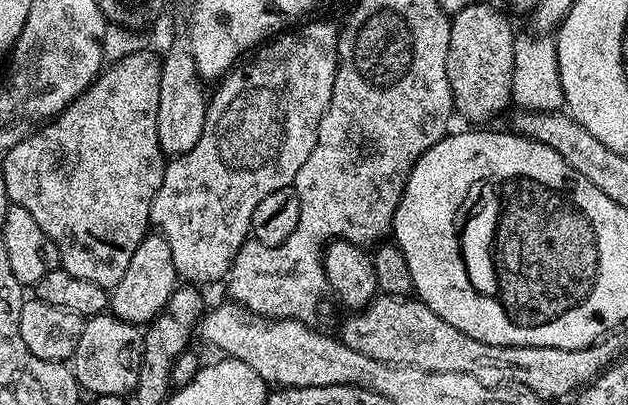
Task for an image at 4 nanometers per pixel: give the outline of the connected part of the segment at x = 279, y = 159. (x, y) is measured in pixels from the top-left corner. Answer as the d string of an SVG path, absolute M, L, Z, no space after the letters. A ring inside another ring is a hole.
M305 20L271 38L267 43L259 46L247 60L237 64L224 74L222 80L215 86L215 88L217 87L216 94L211 94L210 100L207 102L205 126L202 127L202 135L198 139L198 143L194 144L190 151L186 151L180 156L173 156L164 166L162 187L158 187L158 195L154 195L154 203L150 207L151 224L158 230L160 236L166 239L166 243L170 243L170 255L174 259L177 278L183 279L185 282L201 283L200 281L216 281L219 277L220 280L227 278L228 268L232 266L233 259L244 246L244 242L249 240L254 207L258 207L258 203L262 203L262 199L266 199L266 195L270 195L270 191L289 188L295 182L298 170L302 168L302 163L306 163L306 159L310 159L310 151L314 151L318 123L328 109L330 95L334 87L338 29L335 24L332 26L328 21L307 21Z

